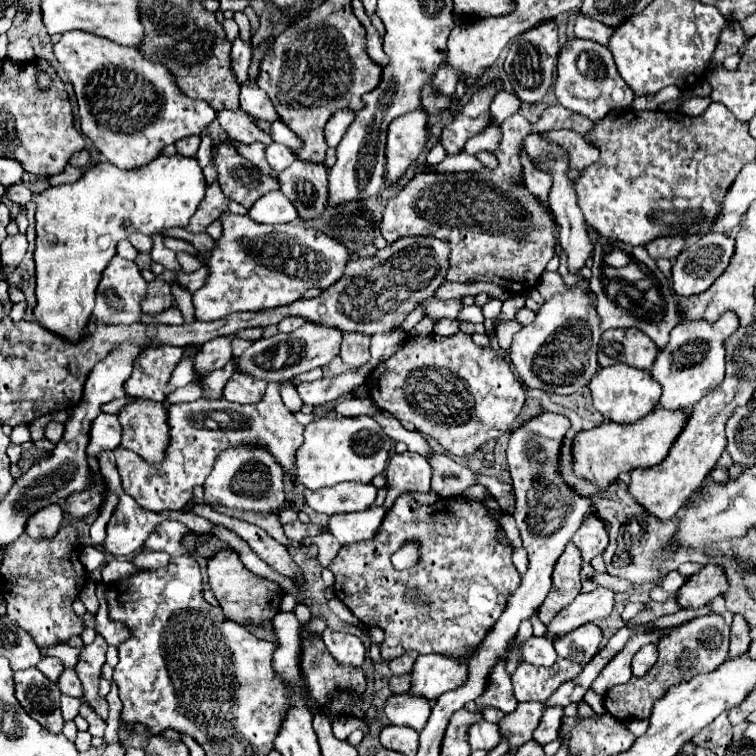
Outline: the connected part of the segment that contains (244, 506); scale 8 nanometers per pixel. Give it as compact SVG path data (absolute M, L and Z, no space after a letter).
M236 446L224 450L204 482L206 502L224 504L238 510L252 512L276 512L284 504L284 470L268 452L268 448L260 446Z

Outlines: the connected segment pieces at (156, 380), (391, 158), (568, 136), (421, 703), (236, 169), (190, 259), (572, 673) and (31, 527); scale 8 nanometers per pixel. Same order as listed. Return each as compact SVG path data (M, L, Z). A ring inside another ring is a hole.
M150 346L140 352L132 376L124 382L126 394L132 398L162 402L166 398L166 384L182 352L184 348L178 346Z
M418 108L416 112L408 112L408 116L392 120L392 124L388 126L388 140L386 140L384 180L388 186L400 182L408 166L418 160L428 138L430 138L430 128L424 110Z
M551 130L543 132L542 137L546 140L560 142L560 146L566 148L570 154L570 166L576 170L582 170L588 164L594 164L600 156L600 152L592 144L588 144L582 138L582 134L572 132L572 130Z
M392 694L384 704L384 712L392 724L422 730L424 724L428 722L430 706L428 706L428 700L420 696Z
M228 142L216 148L214 164L224 194L244 208L250 208L264 194L280 188L274 176L264 176L260 168L248 164L248 160L244 160Z
M178 252L176 259L179 262L182 270L186 273L194 272L202 266L198 256L192 256L186 252Z
M568 660L568 664L560 664L560 670L552 668L536 668L532 664L520 664L512 676L514 694L518 702L544 702L548 696L564 682L576 678L582 666Z
M50 504L48 508L42 508L40 512L36 512L32 520L28 520L26 534L30 538L52 538L60 528L62 518L64 518L62 508L58 504Z

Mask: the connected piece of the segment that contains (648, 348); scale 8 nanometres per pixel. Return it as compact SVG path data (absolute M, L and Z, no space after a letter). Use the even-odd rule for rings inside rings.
M636 328L606 330L598 346L598 364L608 368L616 362L624 362L632 368L650 370L658 354L652 338Z

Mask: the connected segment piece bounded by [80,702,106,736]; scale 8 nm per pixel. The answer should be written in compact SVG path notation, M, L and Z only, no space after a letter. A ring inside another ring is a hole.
M82 702L82 710L80 710L80 714L88 720L88 724L90 724L90 728L88 728L88 732L92 734L92 736L104 736L104 728L106 728L106 722L88 706L88 704L84 704Z

